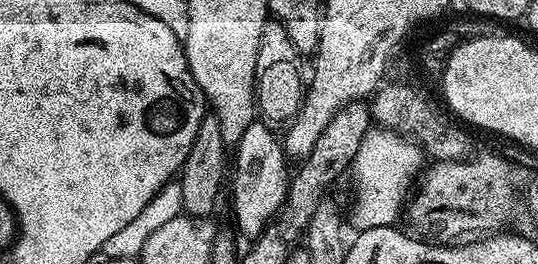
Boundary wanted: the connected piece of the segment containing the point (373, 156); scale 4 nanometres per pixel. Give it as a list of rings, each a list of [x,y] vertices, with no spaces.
[[[368,130],[349,171],[350,177],[355,177],[355,207],[351,210],[351,220],[349,216],[350,225],[352,222],[356,231],[396,225],[400,221],[399,213],[402,210],[404,213],[409,191],[424,166],[425,155],[414,142],[393,130]]]

